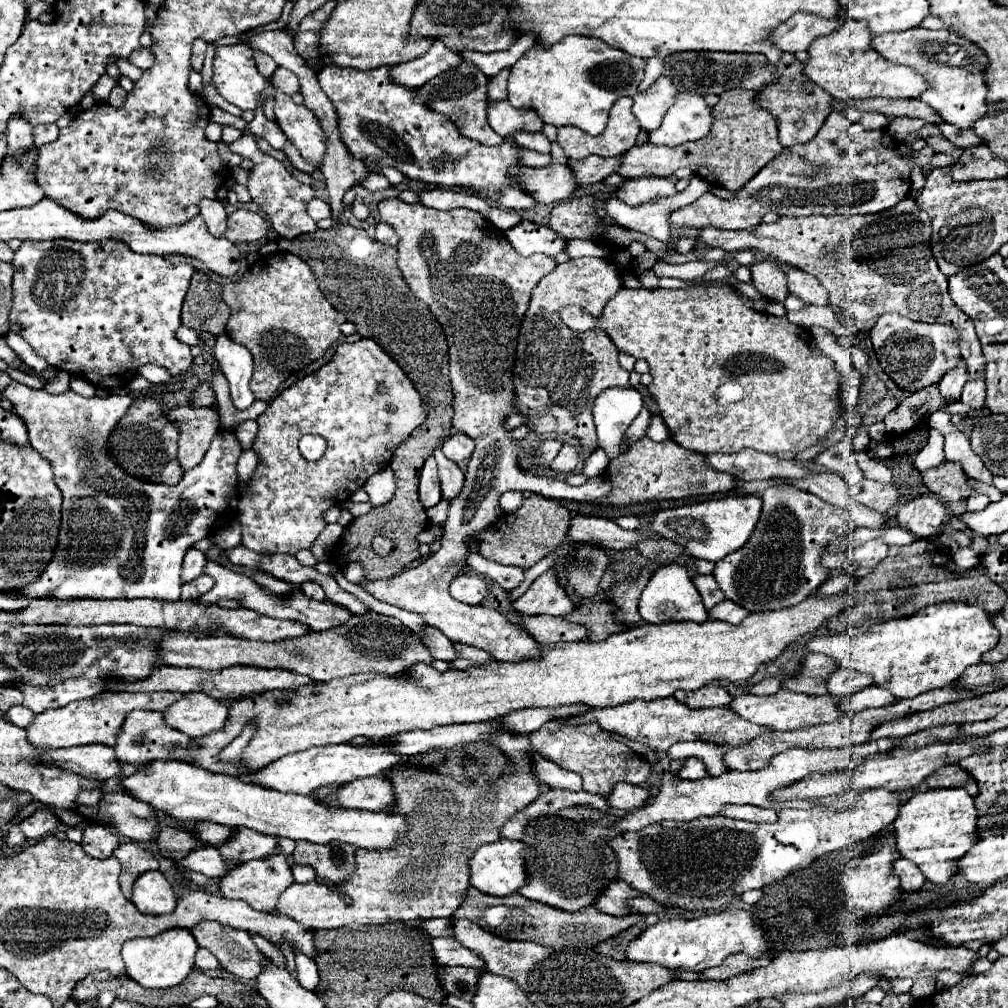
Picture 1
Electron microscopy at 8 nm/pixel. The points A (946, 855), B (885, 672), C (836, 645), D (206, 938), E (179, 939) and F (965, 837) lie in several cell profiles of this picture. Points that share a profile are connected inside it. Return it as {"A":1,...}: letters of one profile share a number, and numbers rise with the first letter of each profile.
{"A":1,"B":2,"C":2,"D":3,"E":4,"F":1}

